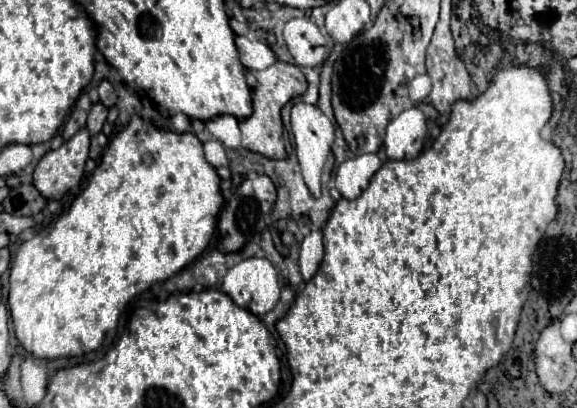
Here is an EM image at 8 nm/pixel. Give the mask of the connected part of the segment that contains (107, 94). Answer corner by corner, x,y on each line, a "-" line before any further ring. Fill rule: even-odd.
103,80
103,82
99,84
99,98
101,98
101,102
103,102
107,108
117,102
117,94
115,94
115,90
113,90
113,86
111,86
109,80

